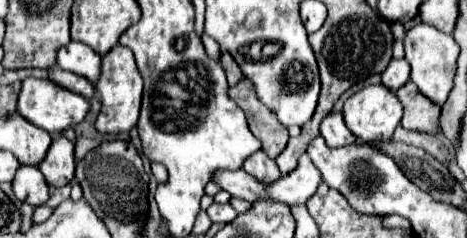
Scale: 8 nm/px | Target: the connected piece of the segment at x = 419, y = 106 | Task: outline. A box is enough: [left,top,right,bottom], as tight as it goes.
[395,80,441,132]

